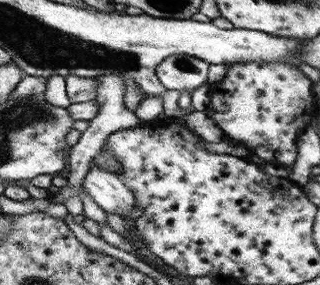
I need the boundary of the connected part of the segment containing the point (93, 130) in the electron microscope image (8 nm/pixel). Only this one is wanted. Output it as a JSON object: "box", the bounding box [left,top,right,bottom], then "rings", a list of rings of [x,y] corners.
{"box":[50,75,148,203],"rings":[[[102,75],[99,76],[100,87],[98,87],[98,95],[96,101],[99,107],[96,117],[90,119],[88,128],[81,134],[79,140],[72,145],[72,150],[69,153],[67,163],[70,164],[70,174],[67,177],[67,186],[61,188],[58,196],[50,198],[50,203],[66,203],[67,199],[71,197],[80,197],[80,186],[83,184],[84,176],[88,173],[89,167],[93,163],[93,159],[101,153],[101,148],[105,144],[106,138],[114,132],[121,129],[130,129],[138,126],[148,125],[148,123],[138,119],[134,112],[131,112],[125,104],[125,85],[122,79],[118,79],[116,75]]]}

